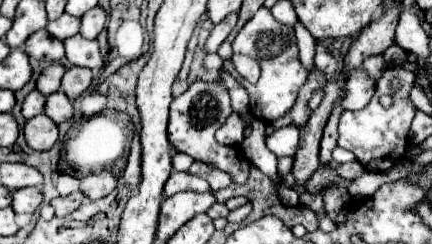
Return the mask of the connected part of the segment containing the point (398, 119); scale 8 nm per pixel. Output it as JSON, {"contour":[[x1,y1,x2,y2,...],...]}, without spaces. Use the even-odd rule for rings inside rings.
{"contour":[[400,65,386,67,382,77,376,83,376,93,374,93,372,101,368,103,368,107,364,107,362,111,344,111,340,115,338,147,344,147,344,149,352,151,356,155,356,161,366,171,380,173,380,171,392,169,394,163,396,163,396,157,400,157,398,153,408,151,410,125,412,125,412,119,416,115,416,107,414,107,414,103,410,99,410,89,412,87,414,87,414,73,412,71,408,71,408,69,400,67],[394,77,402,79,402,89,392,95,392,105,390,107,382,107,380,105,380,93,390,93,390,79,394,79]]}

